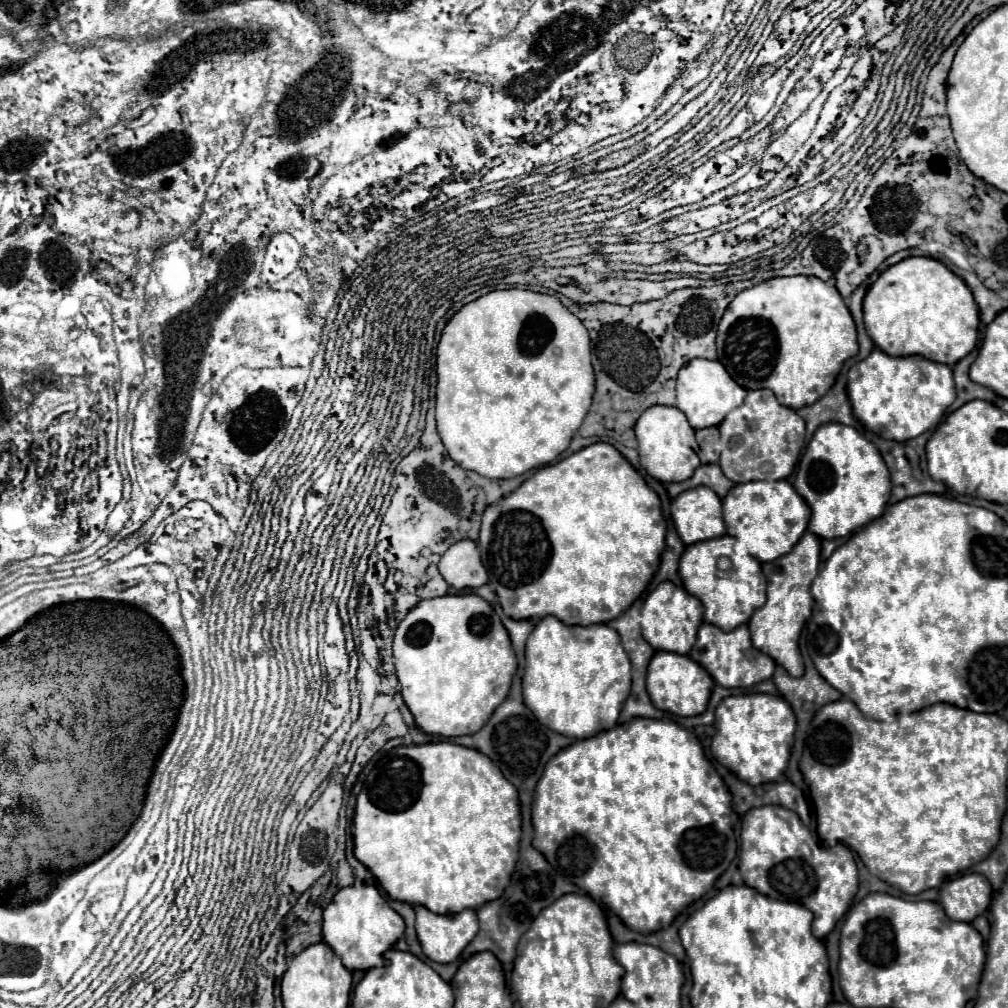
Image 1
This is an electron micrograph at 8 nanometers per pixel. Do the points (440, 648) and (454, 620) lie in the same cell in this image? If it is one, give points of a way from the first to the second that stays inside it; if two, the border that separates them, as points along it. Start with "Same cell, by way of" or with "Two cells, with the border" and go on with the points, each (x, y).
Same cell, by way of (451, 635)

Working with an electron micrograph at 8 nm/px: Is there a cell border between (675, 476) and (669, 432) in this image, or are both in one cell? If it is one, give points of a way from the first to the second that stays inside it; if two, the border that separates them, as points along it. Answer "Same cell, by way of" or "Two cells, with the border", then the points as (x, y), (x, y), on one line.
Same cell, by way of (675, 455)

